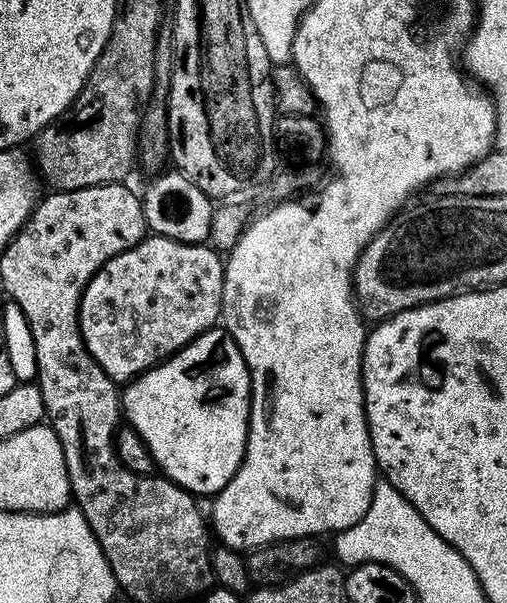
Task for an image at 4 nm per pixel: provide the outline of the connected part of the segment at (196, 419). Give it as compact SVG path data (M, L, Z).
M214 327L208 329L206 333L200 333L194 341L187 343L178 353L174 353L160 365L154 365L140 377L134 377L132 381L128 382L121 393L121 408L128 428L134 429L143 439L143 443L149 448L149 454L153 456L154 466L164 476L168 477L170 481L174 481L179 487L183 487L188 493L216 495L220 489L227 487L227 483L235 475L235 471L241 466L241 461L245 457L245 444L249 434L249 368L237 344L229 338L224 328Z

